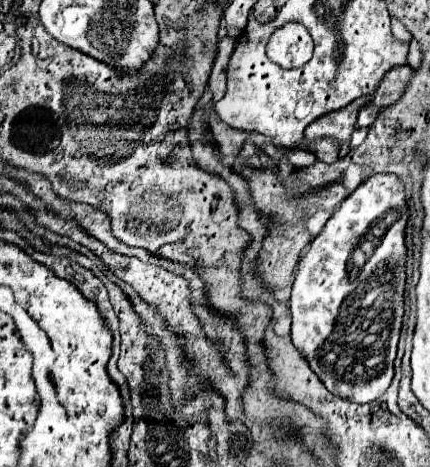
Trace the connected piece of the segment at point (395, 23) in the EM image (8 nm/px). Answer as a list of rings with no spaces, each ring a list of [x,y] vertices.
[[[391,18],[391,31],[397,40],[405,43],[410,43],[412,36],[408,34],[405,26],[395,18]]]

